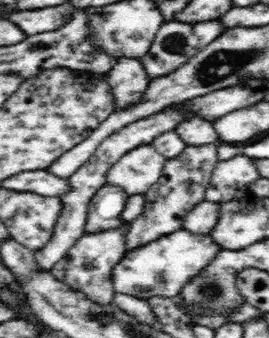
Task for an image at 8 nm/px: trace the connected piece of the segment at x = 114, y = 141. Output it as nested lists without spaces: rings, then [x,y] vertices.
[[[169,105],[169,108],[165,107],[162,111],[151,114],[151,116],[146,116],[141,118],[141,120],[137,120],[137,122],[132,122],[126,127],[120,128],[119,131],[114,132],[109,138],[105,138],[102,144],[97,147],[93,156],[90,156],[89,160],[69,178],[71,190],[61,196],[63,210],[59,220],[57,220],[53,238],[51,238],[51,242],[43,250],[34,251],[34,257],[39,262],[39,265],[43,269],[50,271],[50,268],[53,268],[53,265],[57,264],[66,255],[66,252],[75,244],[75,241],[83,236],[89,201],[95,196],[97,190],[106,184],[107,171],[117,160],[126,152],[129,152],[129,150],[142,145],[152,144],[157,135],[165,134],[169,130],[175,131],[177,124],[195,117],[197,117],[195,112],[183,112],[183,110],[175,109],[175,107]]]

